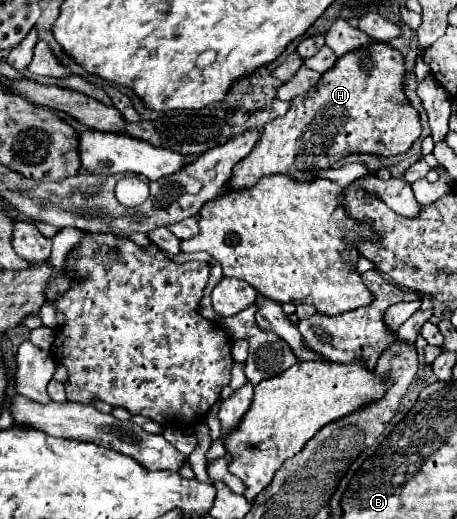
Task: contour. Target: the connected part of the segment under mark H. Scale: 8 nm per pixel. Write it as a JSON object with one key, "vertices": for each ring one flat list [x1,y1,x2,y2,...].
{"vertices":[[372,42,368,48,358,48,336,60,336,68,330,68,322,74,322,80,316,84,308,96,296,96,290,102,290,110,282,118,274,118,264,124,260,144,248,154,246,160,236,164,230,188,250,188,262,176,268,174,292,174,296,180,314,180,316,170,330,168,336,160,354,152,370,152,380,156,404,154,414,140,418,140,422,126,420,114,404,94,404,56,400,50,392,48,386,42]]}

